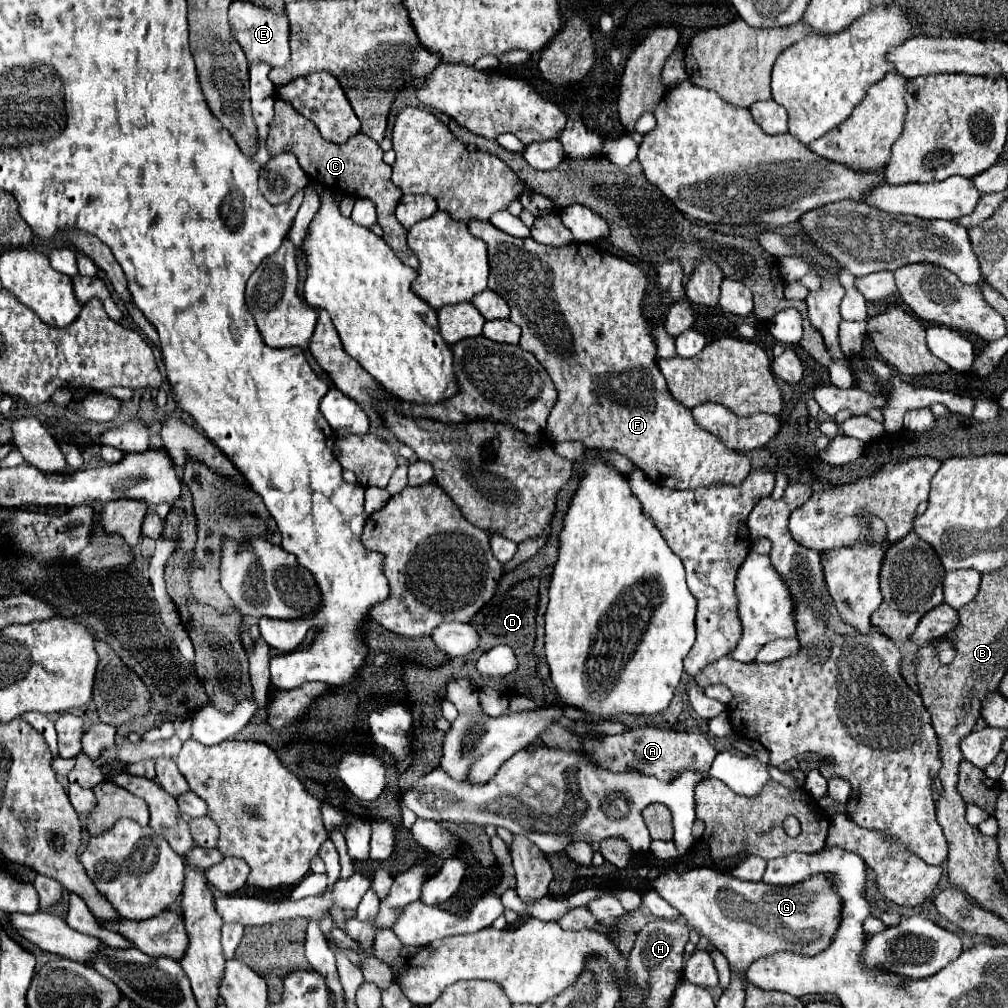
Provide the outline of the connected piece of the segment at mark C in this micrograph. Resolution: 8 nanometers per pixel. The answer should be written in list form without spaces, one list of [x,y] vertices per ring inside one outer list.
[[[277,98],[275,100],[275,118],[271,122],[267,146],[269,146],[269,152],[293,152],[299,160],[299,166],[305,170],[305,174],[309,176],[311,182],[317,182],[319,186],[325,186],[331,192],[339,190],[353,198],[373,200],[377,206],[377,214],[379,214],[379,226],[383,228],[383,240],[395,250],[395,254],[399,256],[399,260],[405,266],[411,266],[415,270],[419,268],[417,256],[407,246],[407,230],[405,228],[411,228],[415,222],[433,216],[433,212],[437,210],[437,202],[431,196],[403,196],[403,192],[391,182],[391,166],[387,166],[383,162],[383,150],[379,148],[379,144],[375,140],[371,140],[367,134],[359,132],[359,134],[351,136],[351,140],[347,140],[345,144],[325,142],[325,138],[319,134],[317,126],[309,118],[303,118],[289,102]]]

